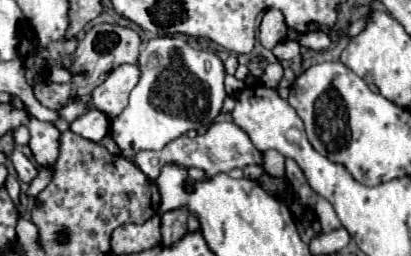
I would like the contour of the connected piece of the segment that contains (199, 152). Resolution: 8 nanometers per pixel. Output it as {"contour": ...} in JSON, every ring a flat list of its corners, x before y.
{"contour":[[215,122,201,136,195,136,195,138,179,136,177,140,169,142,159,152,139,152,137,156,133,156,133,164,137,164,141,168,141,172,151,180,155,180,159,176,159,168,163,164,169,164,169,162,175,162,175,164,185,166,185,168,197,166,197,168,205,170,207,176,215,176,219,172,229,172,233,168,245,168,249,164,263,166,263,154,253,146,249,136,241,128,237,128,237,124,233,124,233,122]]}

